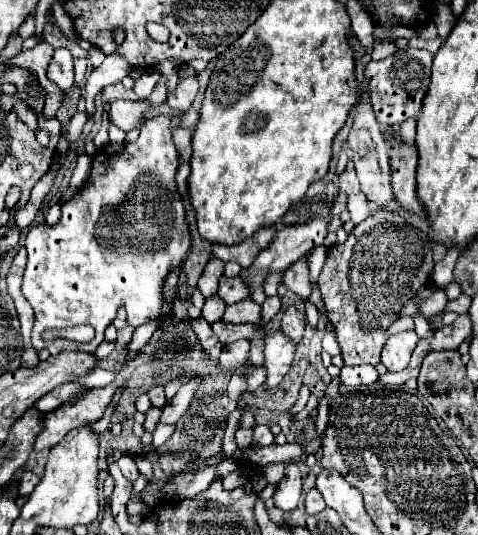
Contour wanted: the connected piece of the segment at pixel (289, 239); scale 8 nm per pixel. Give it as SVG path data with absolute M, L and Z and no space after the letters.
M339 192L337 198L333 200L333 206L331 206L327 218L315 218L315 220L311 220L311 222L307 222L307 224L299 224L299 226L285 226L283 230L277 232L273 244L271 244L269 248L261 250L261 254L257 256L257 260L253 262L251 268L247 268L247 270L241 272L241 276L245 276L245 278L249 280L249 284L253 286L253 294L251 294L251 300L253 300L253 302L263 304L265 294L263 294L263 290L261 290L261 282L263 282L263 278L265 278L265 274L267 274L269 270L287 270L287 266L291 266L291 264L297 262L299 258L307 256L313 248L317 248L317 246L323 244L325 234L329 232L329 222L347 208L347 202L349 202L349 196L347 196L345 192Z

